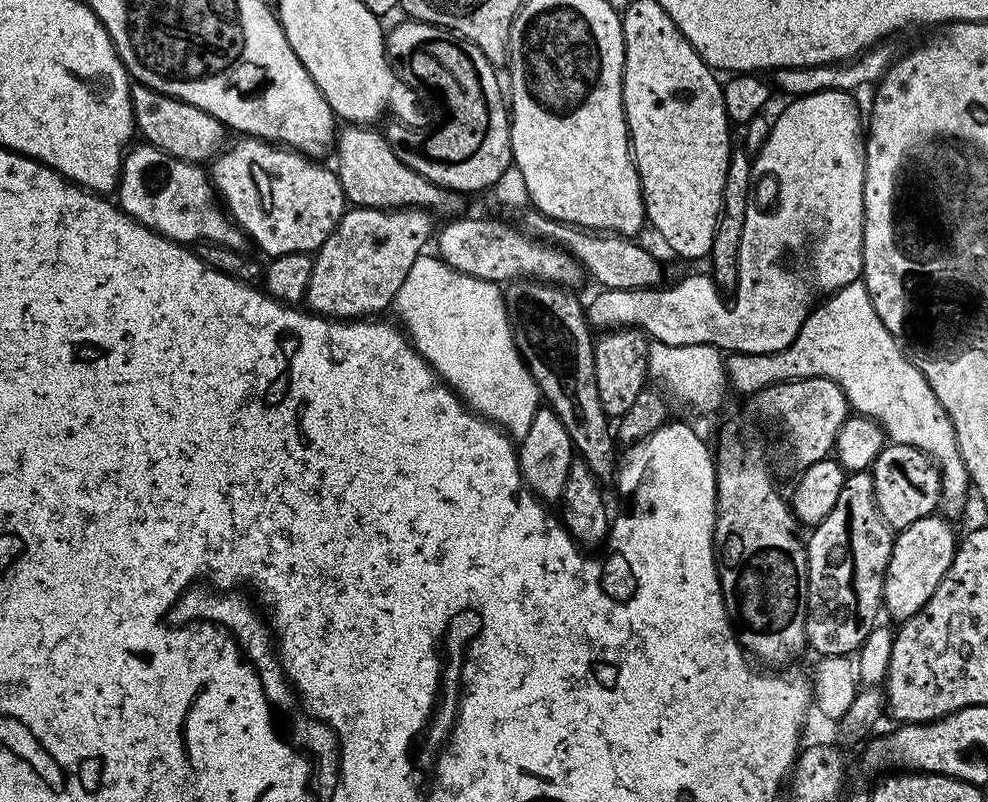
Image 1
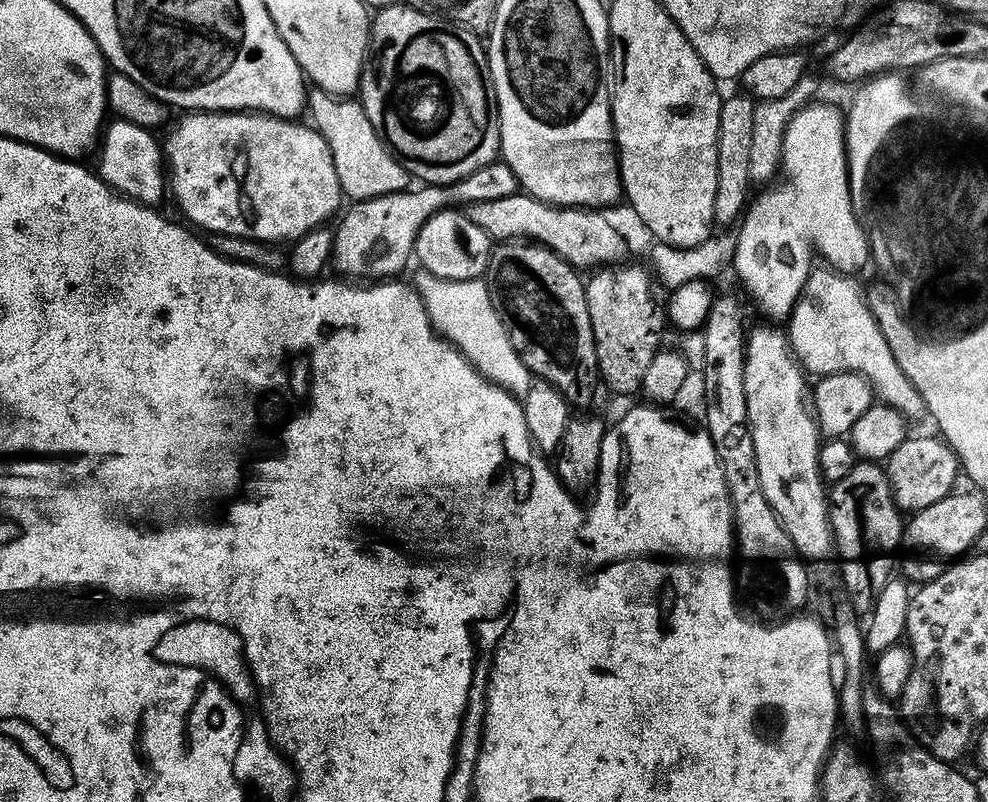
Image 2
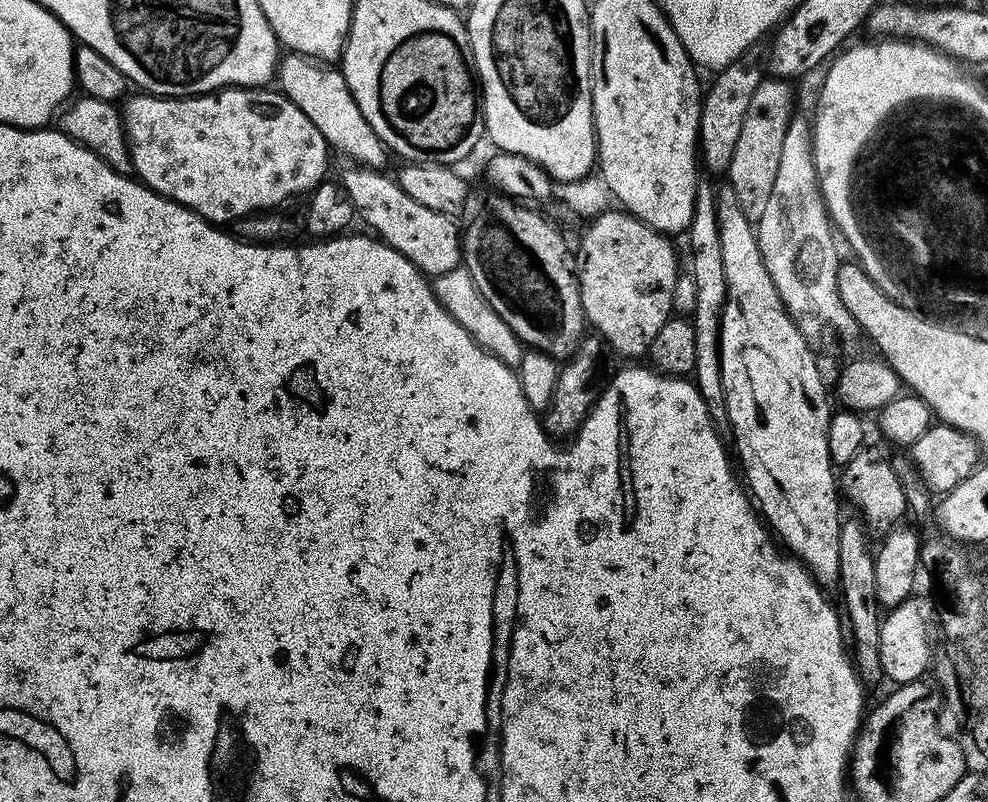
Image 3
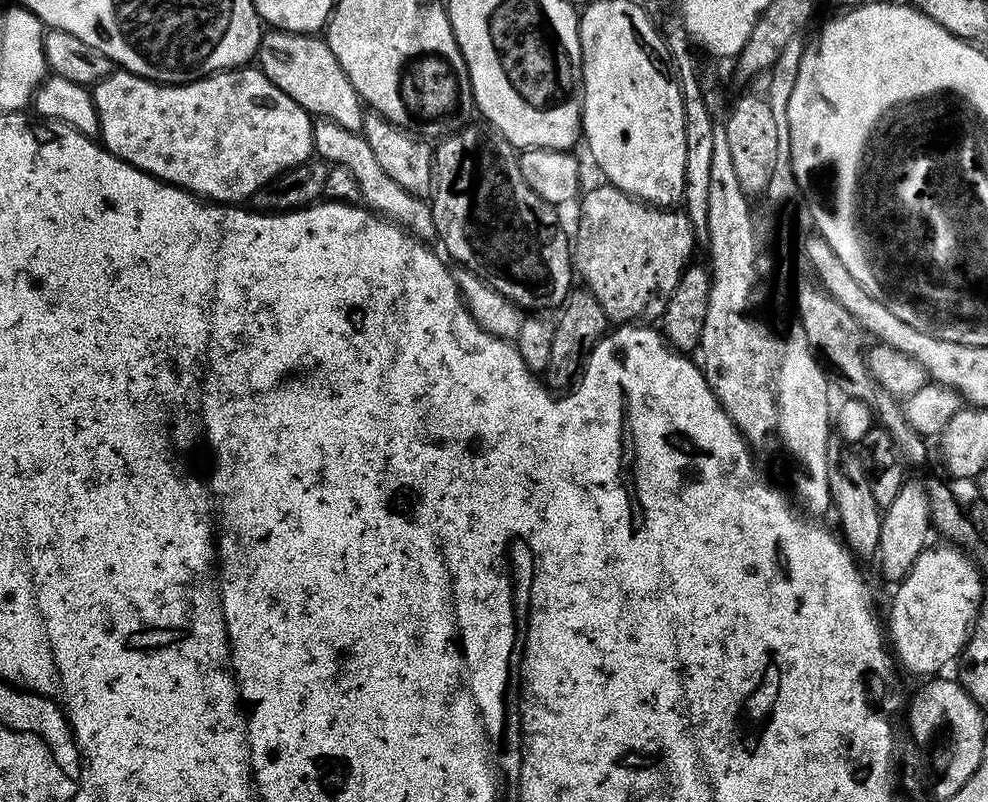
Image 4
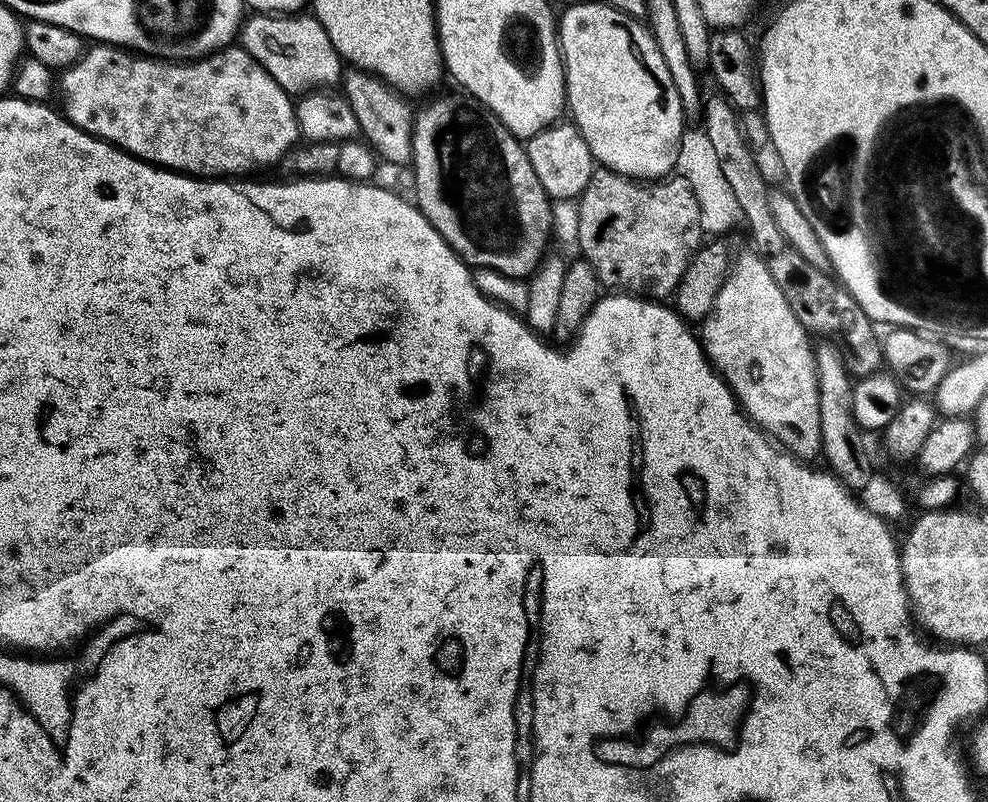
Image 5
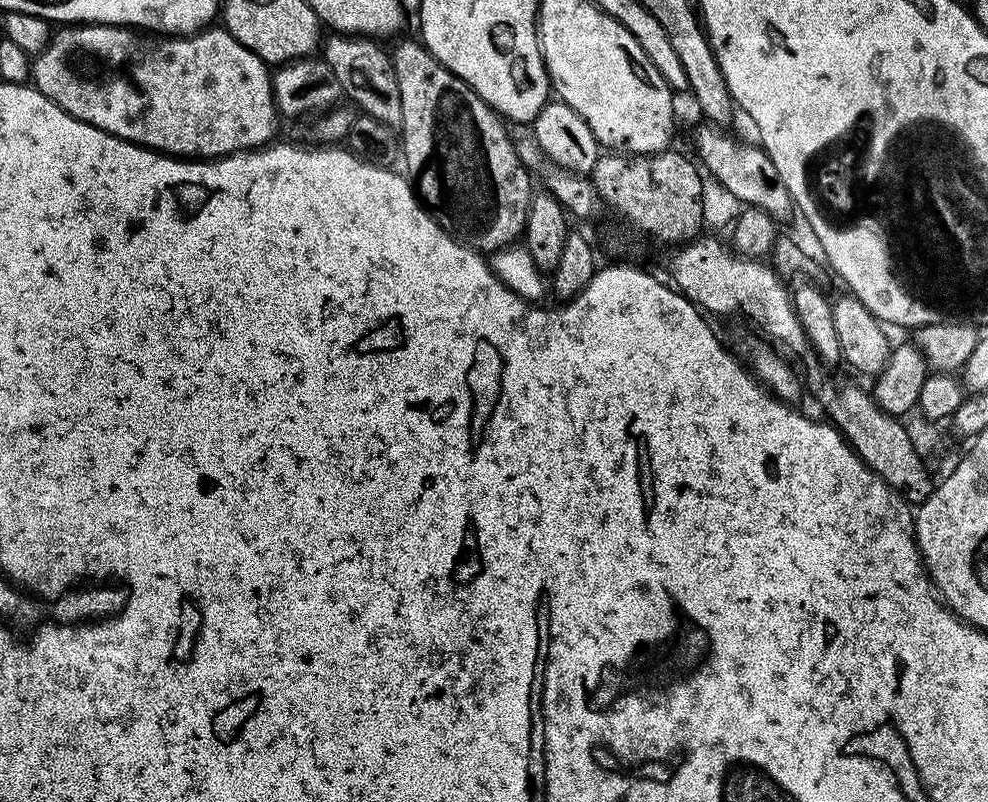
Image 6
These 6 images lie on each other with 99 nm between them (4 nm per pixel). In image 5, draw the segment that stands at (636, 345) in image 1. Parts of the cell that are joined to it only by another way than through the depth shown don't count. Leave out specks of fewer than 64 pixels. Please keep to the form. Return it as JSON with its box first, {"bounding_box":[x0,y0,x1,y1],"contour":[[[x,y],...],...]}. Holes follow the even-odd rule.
{"bounding_box":[574,166,702,298],"contour":[[[600,166],[592,173],[586,190],[575,205],[574,240],[576,244],[580,243],[579,255],[594,269],[605,289],[623,290],[645,298],[668,298],[675,293],[692,255],[702,247],[699,216],[694,190],[684,176],[672,174],[655,182],[645,182]]]}

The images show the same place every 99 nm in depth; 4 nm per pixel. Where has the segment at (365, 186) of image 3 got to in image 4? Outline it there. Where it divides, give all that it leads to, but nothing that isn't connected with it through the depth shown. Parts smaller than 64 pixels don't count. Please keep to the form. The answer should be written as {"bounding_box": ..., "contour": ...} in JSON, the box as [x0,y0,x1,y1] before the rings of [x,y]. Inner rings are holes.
{"bounding_box":[312,118,436,242],"contour":[[[320,118],[312,126],[312,147],[319,159],[329,165],[350,170],[350,174],[358,178],[361,201],[376,215],[400,225],[405,232],[410,232],[425,242],[436,236],[436,227],[432,225],[431,203],[423,196],[415,196],[402,190],[402,186],[398,186],[398,182],[394,182],[394,178],[390,178],[390,174],[386,174],[386,170],[378,166],[378,161],[370,150],[370,142],[366,142],[363,134],[346,130],[346,126],[338,126],[338,122],[333,120]]]}

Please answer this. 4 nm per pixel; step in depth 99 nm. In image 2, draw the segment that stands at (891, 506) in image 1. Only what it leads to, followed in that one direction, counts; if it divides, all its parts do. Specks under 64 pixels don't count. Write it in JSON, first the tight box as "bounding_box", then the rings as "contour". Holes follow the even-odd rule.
{"bounding_box":[886,434,961,514],"contour":[[[909,434],[902,442],[902,446],[898,446],[898,450],[888,455],[886,471],[897,508],[908,514],[915,514],[926,506],[934,506],[934,502],[950,495],[957,487],[956,472],[958,476],[961,467],[959,457],[947,440],[936,434],[933,436]]]}

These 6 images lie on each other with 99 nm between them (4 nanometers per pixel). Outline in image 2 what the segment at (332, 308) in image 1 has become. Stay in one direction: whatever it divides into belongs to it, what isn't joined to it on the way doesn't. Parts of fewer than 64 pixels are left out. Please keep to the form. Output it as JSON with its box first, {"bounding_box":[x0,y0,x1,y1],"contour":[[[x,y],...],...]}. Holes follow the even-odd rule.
{"bounding_box":[330,162,518,282],"contour":[[[503,162],[482,166],[465,180],[455,180],[453,184],[424,184],[416,187],[420,188],[413,187],[411,190],[391,192],[369,200],[358,200],[343,209],[339,217],[340,225],[334,228],[330,261],[331,267],[336,267],[341,277],[363,278],[368,282],[395,277],[407,266],[408,259],[413,259],[416,231],[434,213],[449,206],[467,206],[494,198],[506,198],[518,190],[516,175]]]}

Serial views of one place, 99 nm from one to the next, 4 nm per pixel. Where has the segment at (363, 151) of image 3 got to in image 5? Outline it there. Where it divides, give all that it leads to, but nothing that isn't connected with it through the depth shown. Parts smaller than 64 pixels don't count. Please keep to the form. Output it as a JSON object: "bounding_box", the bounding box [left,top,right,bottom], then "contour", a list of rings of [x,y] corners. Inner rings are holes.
{"bounding_box":[238,14,342,94],"contour":[[[252,14],[249,15],[240,26],[240,34],[238,37],[239,47],[245,48],[245,50],[268,71],[270,78],[274,78],[274,82],[278,82],[278,86],[282,86],[285,92],[289,94],[303,94],[309,90],[328,90],[333,86],[339,85],[342,80],[342,61],[338,50],[334,50],[334,42],[330,42],[330,34],[326,34],[326,30],[322,30],[322,22],[318,22],[315,15],[304,15],[305,14]]]}

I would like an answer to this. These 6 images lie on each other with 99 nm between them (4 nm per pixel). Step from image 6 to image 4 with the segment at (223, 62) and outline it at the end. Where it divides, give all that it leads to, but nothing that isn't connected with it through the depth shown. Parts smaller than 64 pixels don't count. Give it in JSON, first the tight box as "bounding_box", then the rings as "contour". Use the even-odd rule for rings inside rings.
{"bounding_box":[91,66,314,205],"contour":[[[256,66],[230,68],[226,72],[214,72],[211,76],[203,76],[200,80],[195,80],[189,84],[159,84],[153,80],[136,76],[132,72],[113,70],[107,76],[96,81],[91,89],[91,94],[100,119],[99,139],[109,152],[113,152],[119,160],[124,160],[127,164],[133,164],[138,170],[163,180],[165,184],[183,188],[184,191],[208,202],[235,205],[237,202],[247,201],[244,200],[247,196],[248,199],[255,197],[256,193],[265,188],[271,180],[275,180],[276,176],[294,166],[306,163],[314,156],[312,147],[313,117],[302,106],[298,106],[298,102],[294,102],[294,98],[290,98],[282,90],[278,90],[278,86],[274,86],[274,82],[270,82],[270,78],[266,78],[266,74]]]}

